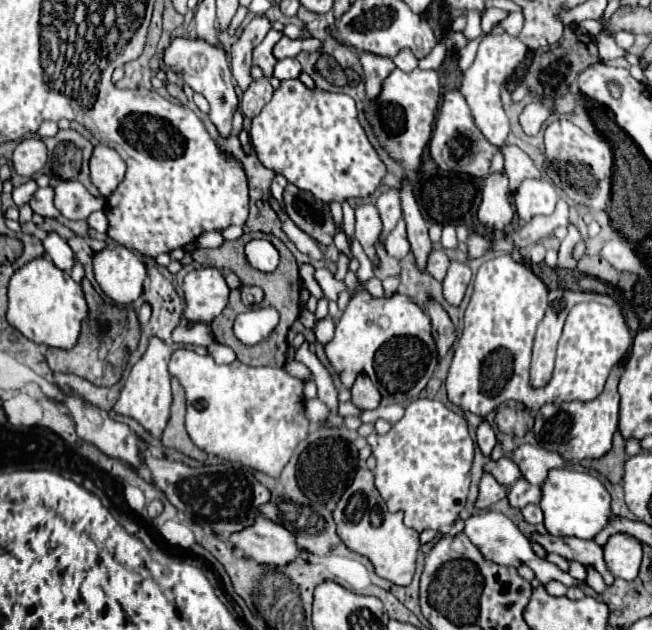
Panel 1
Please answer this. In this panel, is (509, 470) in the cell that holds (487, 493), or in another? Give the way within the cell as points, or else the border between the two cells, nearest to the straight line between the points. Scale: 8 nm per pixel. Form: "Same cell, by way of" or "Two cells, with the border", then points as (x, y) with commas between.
Two cells, with the border (485, 471), (490, 472), (490, 474), (492, 474), (492, 476), (496, 478), (496, 480), (502, 486), (505, 486), (507, 489)

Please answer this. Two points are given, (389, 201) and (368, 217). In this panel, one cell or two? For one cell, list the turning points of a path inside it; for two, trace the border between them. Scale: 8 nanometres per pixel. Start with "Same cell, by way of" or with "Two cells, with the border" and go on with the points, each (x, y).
Two cells, with the border (374, 201), (375, 205), (377, 206), (377, 209), (379, 210), (380, 216), (382, 217), (383, 224), (383, 232), (379, 243)

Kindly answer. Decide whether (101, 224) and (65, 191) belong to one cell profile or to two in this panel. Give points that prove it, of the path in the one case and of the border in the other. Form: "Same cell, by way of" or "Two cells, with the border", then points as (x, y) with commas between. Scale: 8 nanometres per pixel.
Two cells, with the border (87, 221), (87, 219), (94, 212), (97, 212), (98, 210), (104, 210)

